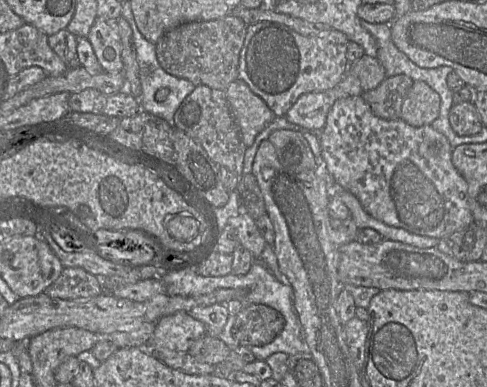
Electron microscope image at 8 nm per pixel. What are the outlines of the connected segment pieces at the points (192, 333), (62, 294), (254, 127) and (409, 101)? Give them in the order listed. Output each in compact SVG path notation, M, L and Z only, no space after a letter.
M177 312L157 321L148 349L169 349L187 353L205 334L206 328L202 322L187 312Z
M64 268L58 279L43 293L62 300L96 297L103 293L101 279L82 268Z
M241 79L231 82L225 93L242 140L248 148L254 143L256 136L276 116L267 104Z
M414 81L401 109L401 119L413 127L431 125L439 116L441 98L427 83Z

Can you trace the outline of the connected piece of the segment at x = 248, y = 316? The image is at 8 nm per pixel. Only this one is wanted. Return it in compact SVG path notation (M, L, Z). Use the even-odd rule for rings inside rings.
M244 304L236 315L232 336L240 346L264 346L271 343L284 326L284 316L274 308L263 304Z

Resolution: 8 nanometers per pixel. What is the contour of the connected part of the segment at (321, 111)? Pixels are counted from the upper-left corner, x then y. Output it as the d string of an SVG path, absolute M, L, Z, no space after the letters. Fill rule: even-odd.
M310 92L300 96L284 117L308 131L322 130L330 108L331 99L326 92Z

